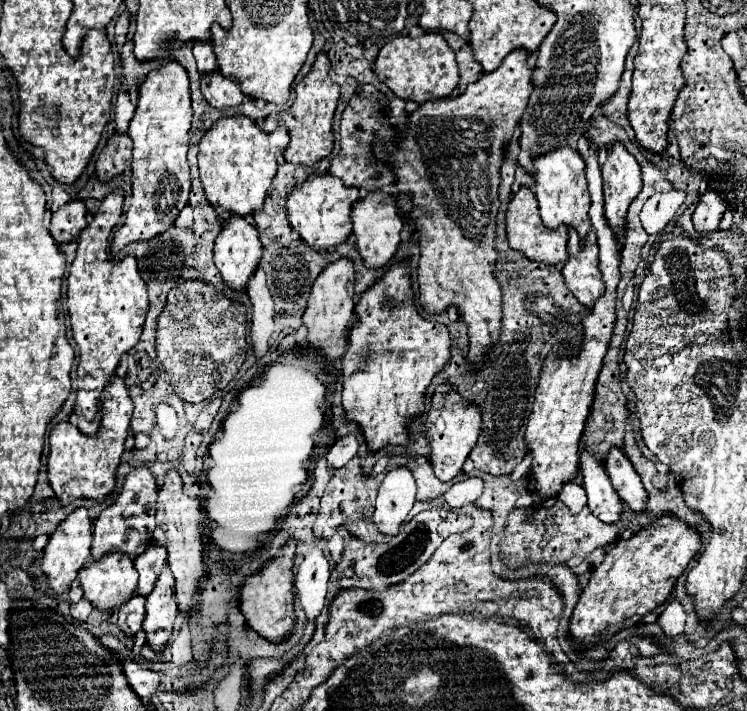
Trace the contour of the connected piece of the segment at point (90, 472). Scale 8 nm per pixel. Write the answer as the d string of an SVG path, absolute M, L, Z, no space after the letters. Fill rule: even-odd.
M112 376L110 384L102 392L102 420L96 434L86 436L78 430L76 424L62 420L58 422L50 436L50 456L48 456L48 480L50 486L60 500L60 504L68 504L74 498L92 498L104 500L114 490L116 468L120 464L120 456L124 452L124 440L128 436L130 416L132 416L132 400L128 396L128 386L120 376Z

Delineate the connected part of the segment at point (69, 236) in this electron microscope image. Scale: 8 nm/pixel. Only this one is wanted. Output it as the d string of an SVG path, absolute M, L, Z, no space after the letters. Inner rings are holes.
M80 198L66 202L56 212L52 212L50 232L58 244L76 240L86 226L86 206Z

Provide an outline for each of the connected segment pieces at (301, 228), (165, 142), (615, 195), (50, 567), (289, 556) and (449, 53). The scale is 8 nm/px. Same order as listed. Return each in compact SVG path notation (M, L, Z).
M332 174L312 176L304 180L302 186L290 186L286 196L286 214L290 226L302 236L302 240L314 250L330 250L332 246L344 242L352 232L350 208L358 198L356 186L346 186L340 178Z
M176 60L152 70L138 90L138 106L130 120L128 134L134 142L132 150L132 198L124 224L116 230L112 252L134 240L150 240L172 226L178 212L188 202L190 166L186 162L188 130L192 124L190 80L184 66Z
M614 142L602 166L602 178L604 178L604 202L606 202L604 214L614 232L618 232L626 224L626 212L630 202L642 188L640 164L624 148L624 144Z
M80 506L58 524L58 528L52 532L44 548L42 570L48 576L50 588L54 588L54 592L66 592L70 588L70 582L76 578L76 572L88 562L90 546L92 546L92 522L88 518L88 510Z
M288 540L280 548L280 554L268 560L260 568L260 572L246 576L244 586L240 588L240 610L246 618L246 624L252 630L256 630L260 636L274 642L284 640L284 636L290 634L292 624L294 624L294 594L292 594L294 552L296 552L296 542Z
M426 32L418 38L410 38L404 34L394 36L380 48L374 72L380 82L384 82L398 98L414 100L418 104L450 96L460 80L454 50L448 46L440 32Z

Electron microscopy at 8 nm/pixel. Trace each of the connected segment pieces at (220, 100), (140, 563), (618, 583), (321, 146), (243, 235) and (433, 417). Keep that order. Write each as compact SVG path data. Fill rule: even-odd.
M218 70L202 74L202 94L216 108L236 106L244 100L240 86L234 80L222 76Z
M154 542L146 546L146 550L134 560L134 566L140 574L136 592L140 592L142 596L148 596L148 592L152 592L156 576L160 574L160 568L166 564L166 560L168 560L168 552L164 546L154 544Z
M662 514L656 522L632 534L628 540L618 540L606 552L604 562L592 570L588 586L580 592L570 620L574 644L598 644L614 632L638 624L644 614L668 600L678 576L688 568L700 546L700 532L674 514Z
M324 50L316 56L316 62L312 64L312 70L304 76L304 80L300 84L296 84L294 94L296 94L296 98L294 98L292 106L284 112L270 114L262 122L262 130L270 132L276 126L284 124L290 134L290 144L284 150L284 158L294 164L314 166L316 162L320 162L324 156L328 156L332 152L332 146L334 146L332 118L336 112L336 104L340 100L340 86L336 82L332 82L332 78L330 78L330 60Z
M230 214L224 224L222 230L216 238L216 246L214 246L214 262L216 268L220 270L222 278L226 280L226 284L234 290L244 290L248 284L248 278L252 276L252 272L256 270L258 262L262 256L262 242L260 242L260 234L258 228L254 224L250 224L244 216L238 214Z
M442 382L436 386L436 392L432 396L432 406L426 414L426 420L422 424L424 436L428 438L428 444L432 448L430 462L434 466L436 476L442 482L452 480L456 474L462 472L464 460L468 458L470 450L474 448L482 424L482 412L476 404L470 404L468 400L462 400L462 396L456 392L456 388L448 382Z

